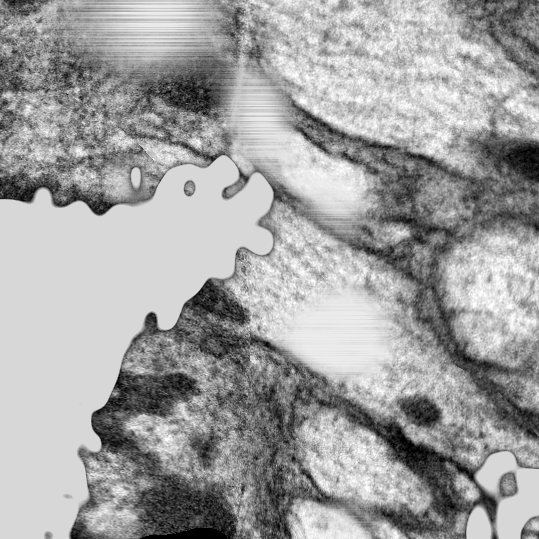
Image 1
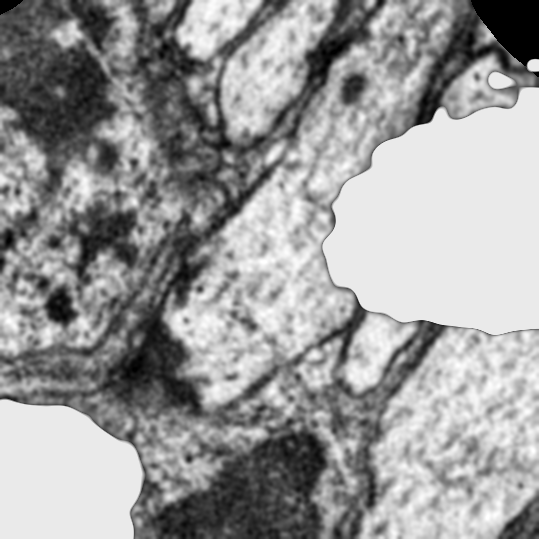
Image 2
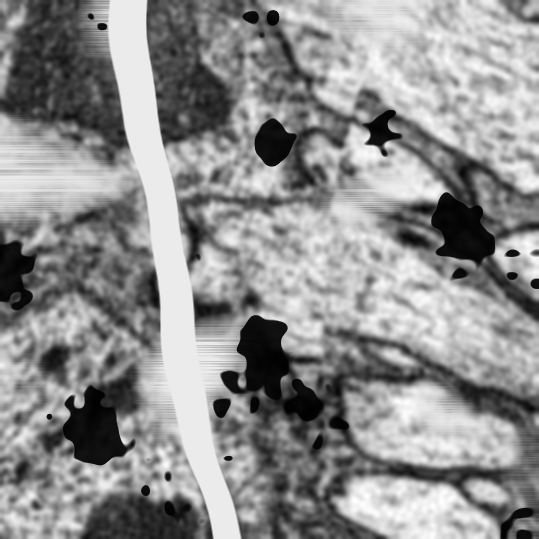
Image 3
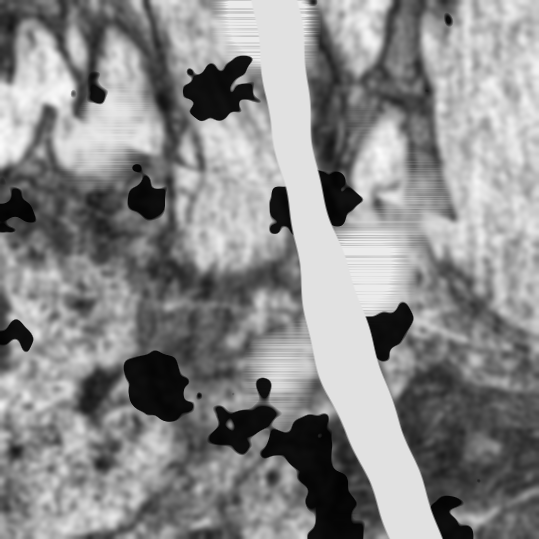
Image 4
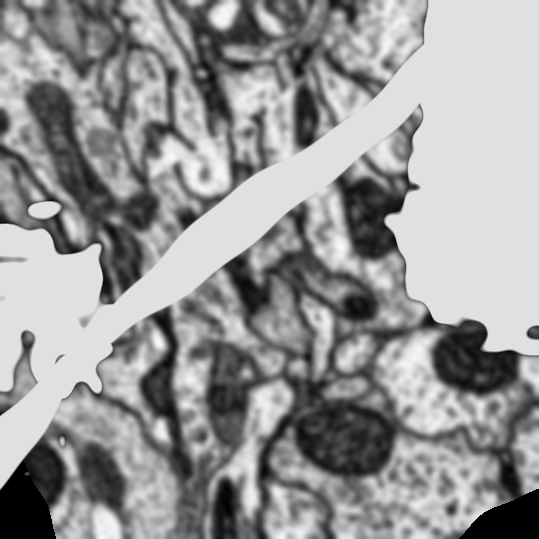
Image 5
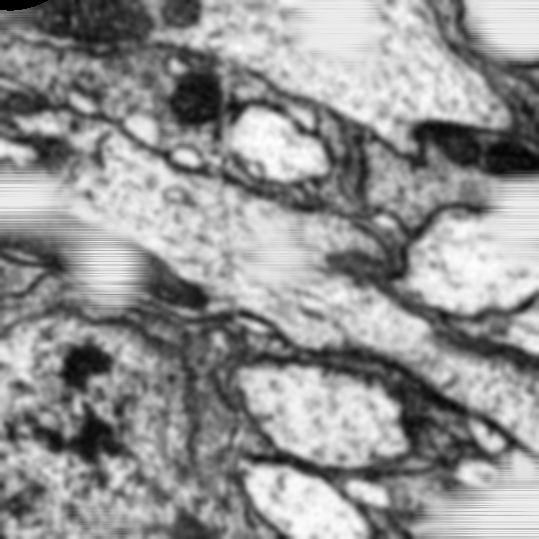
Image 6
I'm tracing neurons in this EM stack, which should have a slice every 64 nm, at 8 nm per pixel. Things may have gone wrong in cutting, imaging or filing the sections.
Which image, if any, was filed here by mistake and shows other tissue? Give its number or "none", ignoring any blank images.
5

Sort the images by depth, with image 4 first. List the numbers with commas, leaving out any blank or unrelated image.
4, 3, 2, 1, 6

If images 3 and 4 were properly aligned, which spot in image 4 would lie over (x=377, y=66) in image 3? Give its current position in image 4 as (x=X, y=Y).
(x=486, y=220)

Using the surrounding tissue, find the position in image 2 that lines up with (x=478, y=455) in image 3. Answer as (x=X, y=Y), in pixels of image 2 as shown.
(x=300, y=1)

